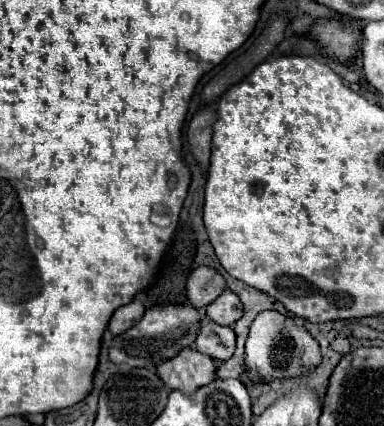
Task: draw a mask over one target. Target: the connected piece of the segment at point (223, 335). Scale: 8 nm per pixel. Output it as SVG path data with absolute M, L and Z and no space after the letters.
M213 321L201 323L195 349L217 359L217 361L227 361L231 359L235 351L235 333L231 327L217 325Z

